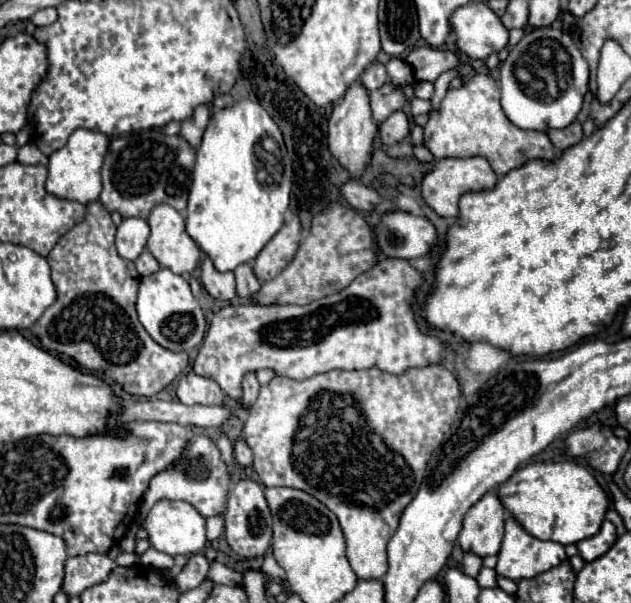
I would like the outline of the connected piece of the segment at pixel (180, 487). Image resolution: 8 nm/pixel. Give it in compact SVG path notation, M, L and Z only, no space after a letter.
M195 437L189 441L183 457L179 459L177 465L171 469L165 469L153 477L149 483L147 493L141 499L139 507L139 523L145 521L149 509L159 501L159 499L183 499L191 503L203 517L215 517L225 513L225 503L227 503L227 491L233 481L233 475L227 469L227 463L221 459L221 453L211 437Z

